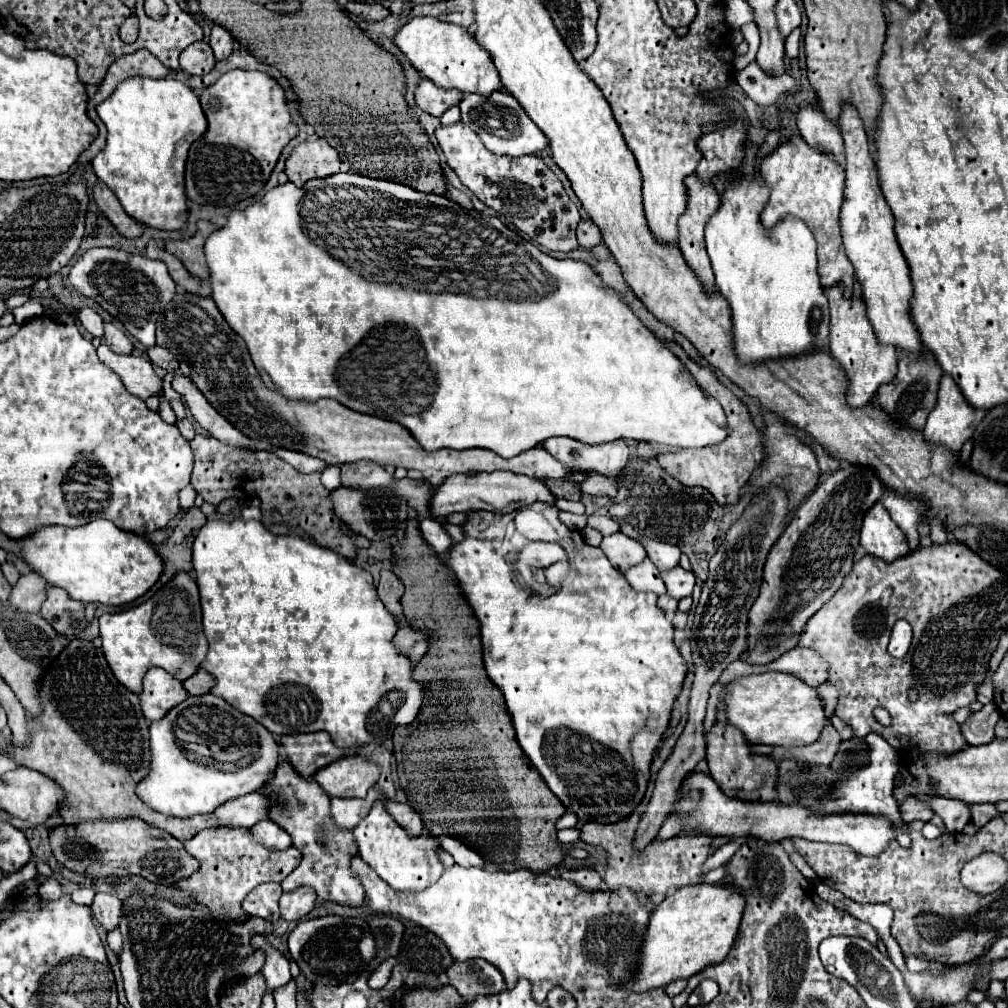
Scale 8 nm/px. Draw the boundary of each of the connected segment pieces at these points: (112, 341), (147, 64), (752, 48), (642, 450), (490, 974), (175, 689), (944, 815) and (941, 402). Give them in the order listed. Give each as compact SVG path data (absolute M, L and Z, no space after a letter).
M105 323L105 343L111 347L111 351L115 353L123 353L123 355L129 355L133 351L133 343L129 341L129 337L117 329L113 323Z
M139 49L139 51L131 53L131 55L125 55L125 57L117 59L117 61L109 67L109 71L107 71L103 83L99 85L99 91L95 93L95 97L89 99L89 115L91 115L91 119L99 125L101 135L99 135L99 139L95 141L95 145L93 145L85 155L81 155L81 163L91 161L91 157L95 157L95 151L99 149L99 143L103 143L103 131L105 131L105 127L103 127L103 123L99 121L99 117L95 115L95 105L99 105L101 99L105 99L123 79L127 79L127 77L131 77L131 75L175 77L177 73L179 73L179 71L169 71L155 55L151 55L151 53L145 51L145 49Z
M749 23L744 25L739 29L744 36L744 39L749 44L749 50L747 54L744 55L745 63L749 64L753 61L755 61L756 53L759 48L760 44L760 35L758 27L755 23Z
M645 443L645 445L639 445L639 449L637 449L639 457L647 457L647 459L653 459L665 451L673 451L673 449L667 445L659 445L659 443Z
M469 959L453 963L447 971L449 983L459 991L459 995L469 1001L475 995L491 995L505 991L505 979L497 967L485 959Z
M151 667L143 677L143 691L139 693L143 715L149 721L159 721L171 707L187 697L181 681L173 679L165 669Z
M925 793L915 795L915 799L919 799L921 803L925 803L927 807L933 809L935 815L939 815L945 823L945 827L951 833L959 833L965 823L969 823L969 809L965 801L957 801L957 799L945 799L945 797L931 797Z
M943 375L937 393L937 405L927 419L923 437L929 443L945 445L949 451L957 453L961 451L963 443L973 437L973 431L981 419L983 411L973 411L973 407L965 403L965 397L953 379L949 379L949 375Z

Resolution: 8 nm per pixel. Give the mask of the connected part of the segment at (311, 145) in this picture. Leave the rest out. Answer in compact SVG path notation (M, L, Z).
M311 135L291 151L285 161L285 173L291 183L301 187L309 179L339 173L339 165L337 151L323 137Z

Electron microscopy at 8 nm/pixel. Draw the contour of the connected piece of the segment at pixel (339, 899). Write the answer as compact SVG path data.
M281 759L275 769L275 777L271 777L269 783L265 783L259 791L261 795L265 793L271 801L269 819L289 833L289 837L293 839L293 847L297 847L303 855L301 865L283 879L281 883L283 891L289 893L289 891L295 891L297 887L307 885L315 889L319 899L327 899L327 901L351 905L351 907L361 905L363 887L359 879L349 871L349 859L357 853L353 833L339 831L333 827L329 819L331 797L325 795L325 791L321 791L319 783L315 779L301 777L287 759Z

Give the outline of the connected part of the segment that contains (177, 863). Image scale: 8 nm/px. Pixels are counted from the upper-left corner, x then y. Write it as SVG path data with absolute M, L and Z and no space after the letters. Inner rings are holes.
M129 817L129 819L109 819L109 821L85 821L75 825L57 825L49 831L49 843L55 859L85 877L123 877L141 875L155 883L173 883L199 869L195 857L191 857L185 847L173 839L169 833L151 827L149 823Z

